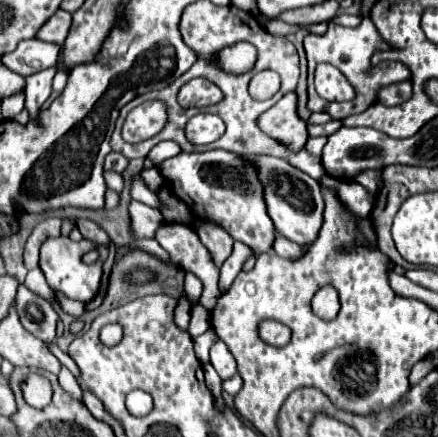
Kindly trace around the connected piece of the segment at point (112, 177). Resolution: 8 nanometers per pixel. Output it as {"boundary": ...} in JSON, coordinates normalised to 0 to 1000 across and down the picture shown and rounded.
{"boundary":[[[237,391],[237,410],[242,410],[242,423],[247,423],[251,432],[260,432],[265,442],[279,437],[283,414],[279,414],[279,400],[274,400],[274,396],[265,396],[265,391]]]}

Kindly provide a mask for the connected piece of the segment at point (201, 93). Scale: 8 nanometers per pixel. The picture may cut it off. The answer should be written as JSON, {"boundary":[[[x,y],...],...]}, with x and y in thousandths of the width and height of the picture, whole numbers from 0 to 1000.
{"boundary":[[[438,181],[406,213],[406,236],[416,245],[470,245],[502,227],[507,208],[470,181]]]}

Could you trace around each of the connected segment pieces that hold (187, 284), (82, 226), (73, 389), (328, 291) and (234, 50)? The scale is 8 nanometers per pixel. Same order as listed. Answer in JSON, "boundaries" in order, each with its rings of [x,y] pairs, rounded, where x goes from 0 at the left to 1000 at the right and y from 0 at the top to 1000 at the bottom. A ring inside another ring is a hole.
{"boundaries":[[[[425,625],[425,643],[420,643],[420,666],[425,666],[425,680],[434,693],[447,693],[466,666],[466,652],[457,648],[457,638],[447,638],[443,629],[429,629]]],[[[178,501],[178,506],[174,506],[174,519],[183,524],[187,542],[196,542],[196,547],[210,547],[210,551],[237,556],[237,561],[251,556],[247,533],[242,533],[224,510],[215,510],[215,506],[205,506],[205,501]]],[[[142,840],[142,849],[132,854],[132,872],[137,872],[137,886],[142,886],[151,899],[160,899],[174,918],[187,918],[187,890],[178,886],[174,863],[169,863],[151,840]]],[[[740,652],[712,684],[712,712],[744,735],[767,730],[776,712],[776,689],[772,689],[772,666],[753,652]]],[[[539,98],[498,126],[502,149],[525,167],[562,167],[580,153],[584,112],[571,98]]]]}

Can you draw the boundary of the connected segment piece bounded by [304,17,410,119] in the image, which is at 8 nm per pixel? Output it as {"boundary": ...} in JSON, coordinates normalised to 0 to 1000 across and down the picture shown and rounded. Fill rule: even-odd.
{"boundary":[[[840,39],[826,43],[826,53],[808,66],[799,62],[776,62],[776,57],[763,57],[763,53],[749,53],[749,71],[740,80],[699,80],[694,89],[694,112],[703,117],[703,254],[721,259],[721,254],[744,254],[758,263],[758,272],[790,272],[795,263],[804,259],[822,259],[831,254],[836,245],[845,245],[854,231],[858,231],[858,208],[877,195],[890,195],[890,190],[904,190],[904,185],[927,185],[936,181],[936,162],[932,153],[922,153],[918,144],[904,144],[904,140],[886,140],[886,144],[863,144],[863,149],[849,149],[845,144],[845,130],[858,112],[872,112],[877,94],[868,89],[858,62],[849,57],[849,48]],[[726,144],[753,144],[763,153],[772,153],[790,181],[808,195],[813,204],[813,227],[799,236],[799,231],[785,231],[785,236],[749,236],[740,231],[721,208],[717,208],[717,190],[712,190],[712,172],[717,172],[717,153]]]}

